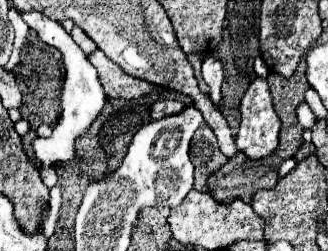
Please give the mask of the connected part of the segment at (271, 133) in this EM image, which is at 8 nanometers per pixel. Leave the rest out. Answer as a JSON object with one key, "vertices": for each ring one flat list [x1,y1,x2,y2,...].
{"vertices":[[257,77,241,101,241,125,237,147,249,159,261,159,273,153,279,143,281,121,273,107,273,97,265,79]]}

